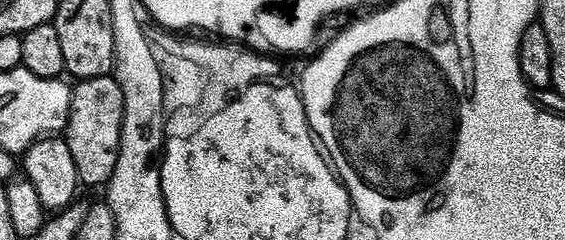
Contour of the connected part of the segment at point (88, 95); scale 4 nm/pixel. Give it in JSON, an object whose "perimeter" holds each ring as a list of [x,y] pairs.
{"perimeter":[[[117,76],[78,81],[70,94],[70,118],[64,130],[68,151],[76,163],[78,180],[83,186],[109,186],[118,162],[118,148],[124,123],[124,91]]]}

